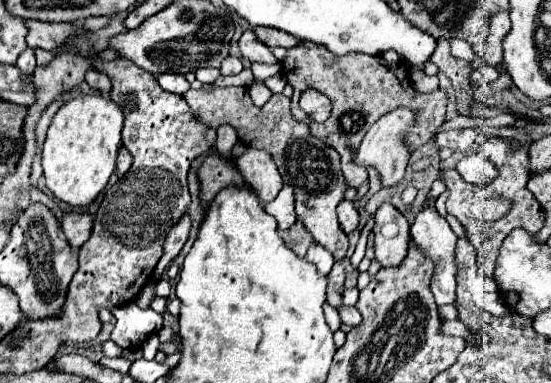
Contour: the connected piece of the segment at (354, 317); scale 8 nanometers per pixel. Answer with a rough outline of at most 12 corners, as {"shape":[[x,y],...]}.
{"shape":[[344,307],[340,311],[342,323],[356,326],[362,315],[354,307]]}

